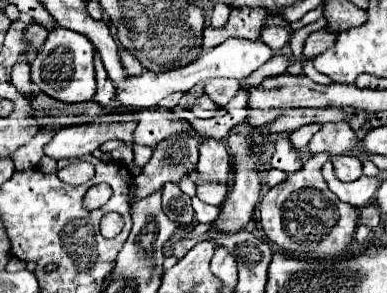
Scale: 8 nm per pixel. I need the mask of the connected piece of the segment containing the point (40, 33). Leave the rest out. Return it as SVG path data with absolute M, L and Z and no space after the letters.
M30 23L30 27L24 29L24 39L26 39L26 43L28 43L32 49L36 49L36 51L44 45L46 37L48 37L48 29L42 27L40 23Z

